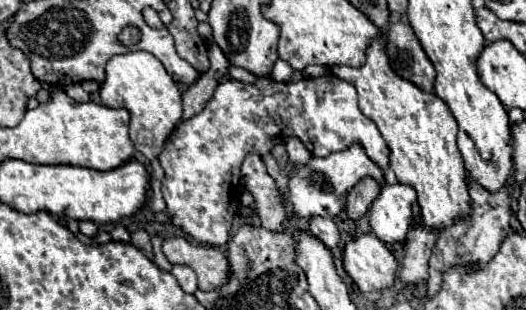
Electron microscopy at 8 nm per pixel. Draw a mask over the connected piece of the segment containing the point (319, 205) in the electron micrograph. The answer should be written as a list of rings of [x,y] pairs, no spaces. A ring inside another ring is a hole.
[[[356,143],[352,147],[348,147],[346,151],[332,153],[328,157],[310,157],[308,165],[300,165],[300,169],[294,167],[294,171],[288,177],[286,191],[280,189],[282,203],[288,209],[288,219],[294,221],[294,219],[310,219],[314,215],[320,215],[320,217],[340,215],[350,189],[366,175],[380,179],[384,173],[376,163],[372,163],[368,159],[364,149]],[[314,175],[318,175],[318,181],[314,181]]]

